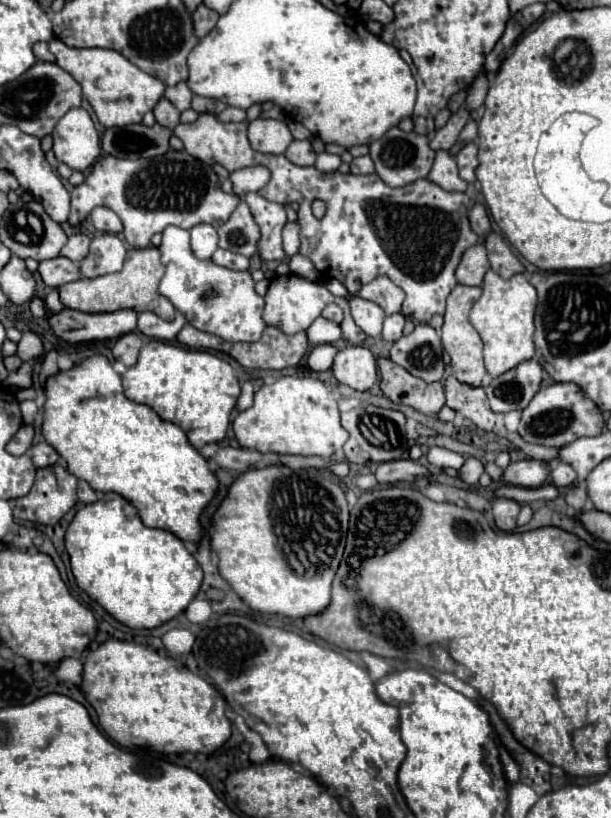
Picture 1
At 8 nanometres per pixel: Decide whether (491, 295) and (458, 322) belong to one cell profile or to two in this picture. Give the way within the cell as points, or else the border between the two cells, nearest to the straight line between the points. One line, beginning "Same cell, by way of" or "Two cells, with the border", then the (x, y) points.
Two cells, with the border (482, 286), (482, 295), (474, 303), (469, 318), (470, 323), (478, 331), (483, 341), (483, 362), (485, 363), (488, 377)

